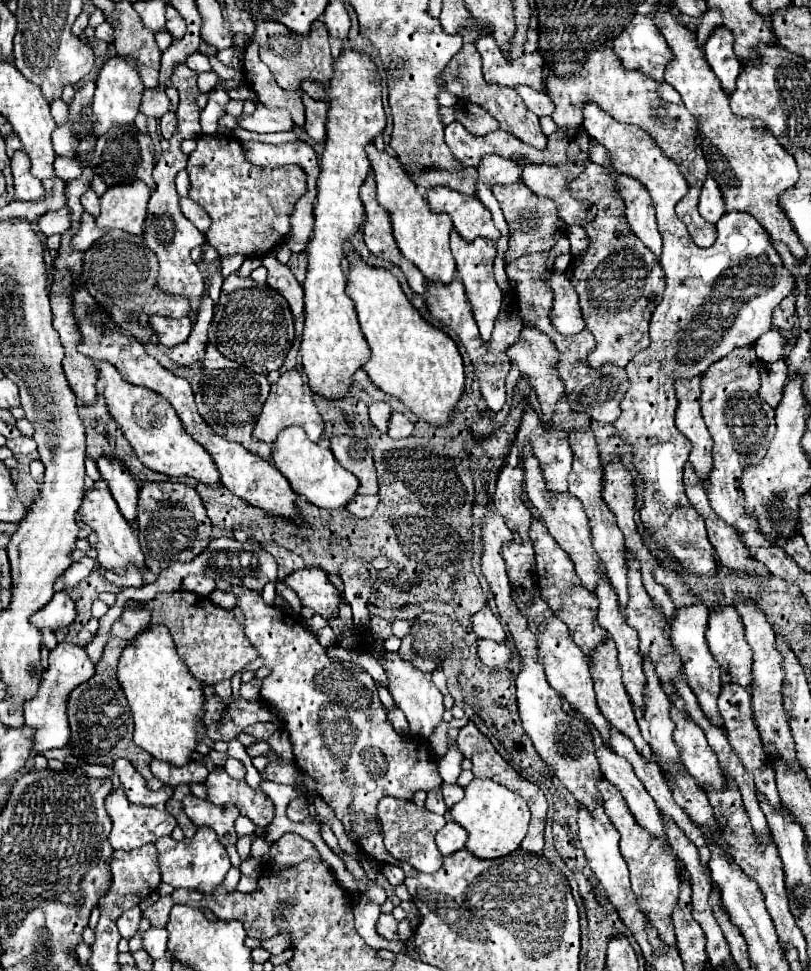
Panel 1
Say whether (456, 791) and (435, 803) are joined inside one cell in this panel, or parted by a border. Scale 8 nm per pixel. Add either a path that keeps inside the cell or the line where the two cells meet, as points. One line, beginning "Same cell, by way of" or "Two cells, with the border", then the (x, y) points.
Two cells, with the border (441, 786), (445, 803), (447, 804), (447, 807), (449, 809)

